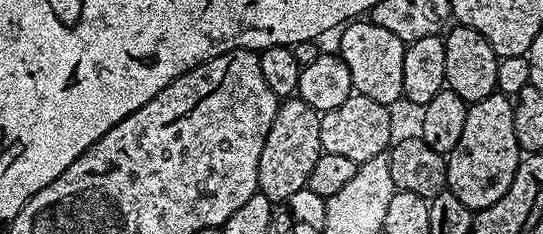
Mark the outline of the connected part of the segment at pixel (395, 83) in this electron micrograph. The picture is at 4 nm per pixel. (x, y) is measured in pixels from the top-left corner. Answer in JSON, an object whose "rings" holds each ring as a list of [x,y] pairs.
{"rings":[[[355,19],[349,22],[341,33],[342,38],[339,39],[336,49],[344,63],[348,63],[348,71],[352,71],[354,93],[364,95],[368,99],[376,99],[376,103],[387,107],[393,106],[393,101],[401,102],[406,50],[403,41],[392,35],[392,31],[376,27],[376,23],[369,19]]]}

